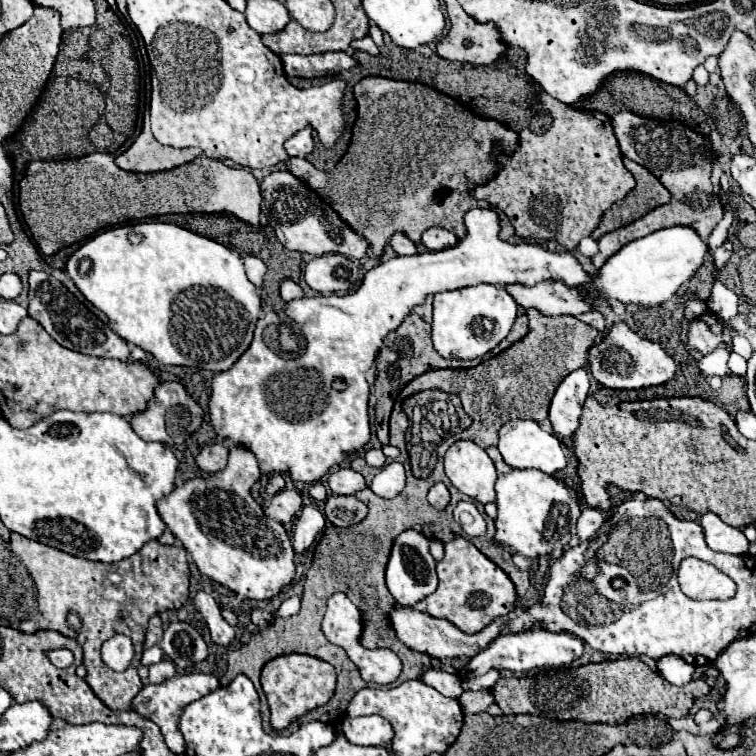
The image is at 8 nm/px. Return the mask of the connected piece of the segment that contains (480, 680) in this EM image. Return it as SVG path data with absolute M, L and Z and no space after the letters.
M487 671L481 677L473 677L473 679L463 679L461 687L463 691L479 691L479 689L491 689L499 679L499 671Z

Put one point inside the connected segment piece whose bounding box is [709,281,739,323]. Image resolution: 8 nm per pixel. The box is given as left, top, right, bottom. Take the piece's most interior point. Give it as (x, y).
(726, 301)

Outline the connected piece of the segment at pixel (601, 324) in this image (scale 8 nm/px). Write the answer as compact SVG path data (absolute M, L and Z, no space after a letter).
M599 311L583 313L583 315L579 315L579 319L583 319L585 323L589 323L589 325L593 325L593 327L597 327L601 333L605 331L605 315L599 313Z

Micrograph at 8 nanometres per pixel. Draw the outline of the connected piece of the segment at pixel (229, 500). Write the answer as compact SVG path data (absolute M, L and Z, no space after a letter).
M229 443L229 463L211 477L189 479L183 487L157 501L157 511L191 553L201 575L247 599L273 599L295 579L295 551L283 523L275 521L253 499L251 485L261 471L245 445Z

